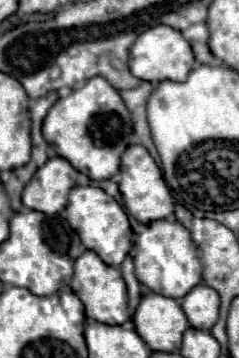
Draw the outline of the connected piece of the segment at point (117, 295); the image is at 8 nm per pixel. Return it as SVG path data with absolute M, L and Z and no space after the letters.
M87 250L85 254L81 254L81 258L77 258L71 288L81 298L81 302L85 304L85 314L89 318L103 322L103 324L123 324L129 320L127 288L125 288L125 282L121 278L121 272L117 268L101 262L101 258L95 252Z

